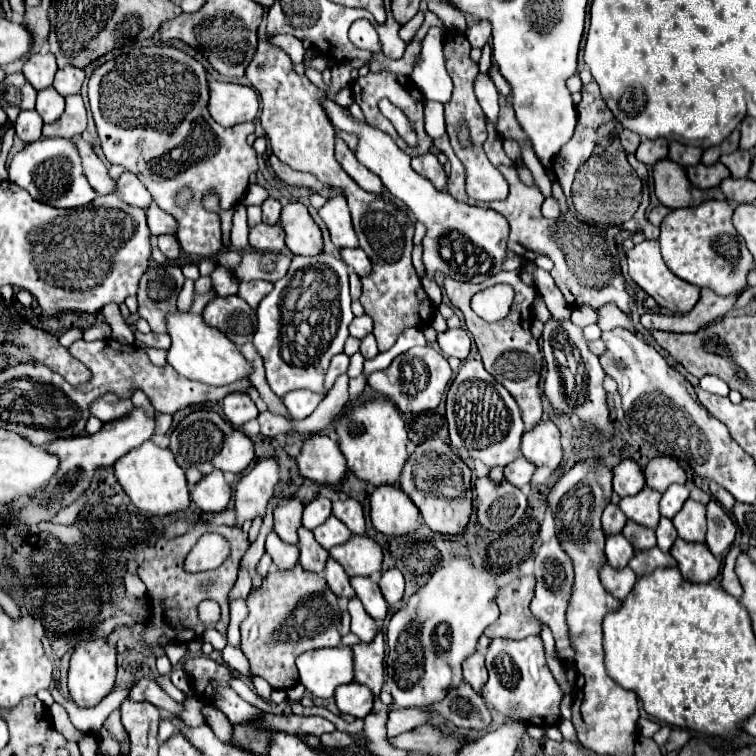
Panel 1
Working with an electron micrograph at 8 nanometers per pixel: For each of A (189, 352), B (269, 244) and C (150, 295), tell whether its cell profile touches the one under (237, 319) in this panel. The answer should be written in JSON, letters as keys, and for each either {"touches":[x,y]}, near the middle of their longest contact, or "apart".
{"A":{"touches":[220,331]},"B":"apart","C":"apart"}

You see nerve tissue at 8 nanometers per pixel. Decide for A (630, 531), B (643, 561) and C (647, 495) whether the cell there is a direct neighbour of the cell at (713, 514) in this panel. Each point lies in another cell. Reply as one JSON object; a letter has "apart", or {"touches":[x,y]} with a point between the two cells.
{"A":"apart","B":"apart","C":"apart"}

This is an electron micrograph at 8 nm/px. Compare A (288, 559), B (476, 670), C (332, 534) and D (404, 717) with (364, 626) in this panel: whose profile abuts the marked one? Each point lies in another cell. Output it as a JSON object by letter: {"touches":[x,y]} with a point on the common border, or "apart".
{"A":"apart","B":"apart","C":"apart","D":"apart"}

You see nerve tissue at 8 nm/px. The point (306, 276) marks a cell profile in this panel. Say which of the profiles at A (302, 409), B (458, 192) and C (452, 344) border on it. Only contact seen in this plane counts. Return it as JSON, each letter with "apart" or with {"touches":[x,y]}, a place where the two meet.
{"A":{"touches":[304,388]},"B":"apart","C":"apart"}

